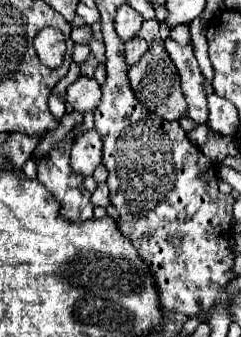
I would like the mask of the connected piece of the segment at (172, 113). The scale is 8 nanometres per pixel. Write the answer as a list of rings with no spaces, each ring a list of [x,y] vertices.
[[[163,44],[151,46],[139,60],[139,64],[131,66],[129,78],[135,96],[147,110],[159,114],[165,120],[179,120],[187,112],[187,100],[183,98],[183,90],[179,86],[179,72],[175,70],[175,64],[171,62]]]

